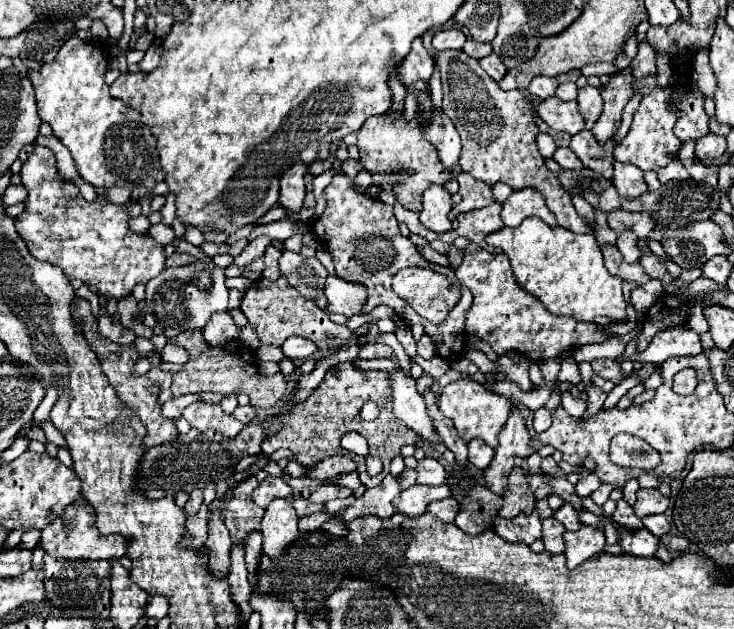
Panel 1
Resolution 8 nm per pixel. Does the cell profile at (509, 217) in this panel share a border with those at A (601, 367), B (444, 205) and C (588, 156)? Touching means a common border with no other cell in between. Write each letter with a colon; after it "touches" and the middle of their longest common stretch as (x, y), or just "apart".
A: apart
B: apart
C: apart

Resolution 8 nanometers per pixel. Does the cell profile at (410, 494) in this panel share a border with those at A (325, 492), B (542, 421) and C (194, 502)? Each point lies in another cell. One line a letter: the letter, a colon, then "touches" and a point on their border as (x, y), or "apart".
A: apart
B: apart
C: apart

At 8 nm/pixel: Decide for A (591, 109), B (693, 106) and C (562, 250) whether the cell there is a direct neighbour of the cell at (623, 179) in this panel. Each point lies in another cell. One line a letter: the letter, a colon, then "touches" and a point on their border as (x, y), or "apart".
A: apart
B: apart
C: apart

